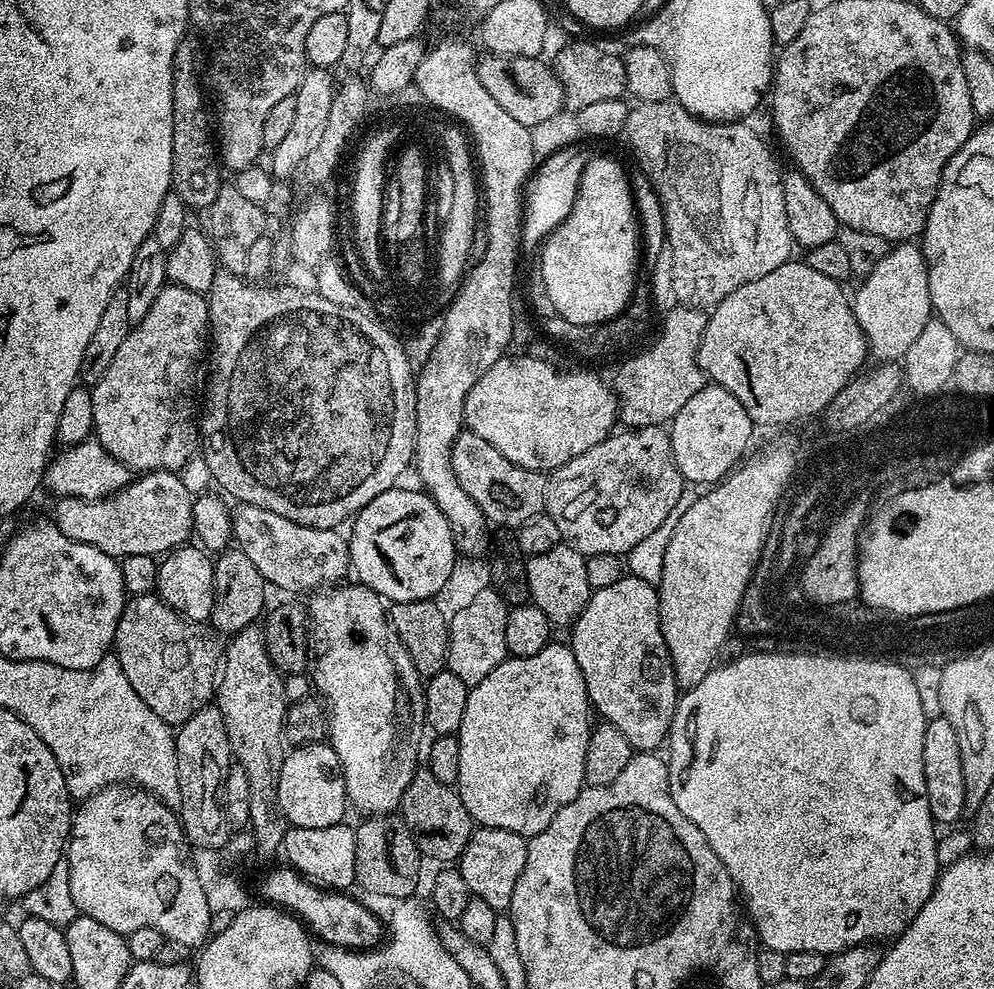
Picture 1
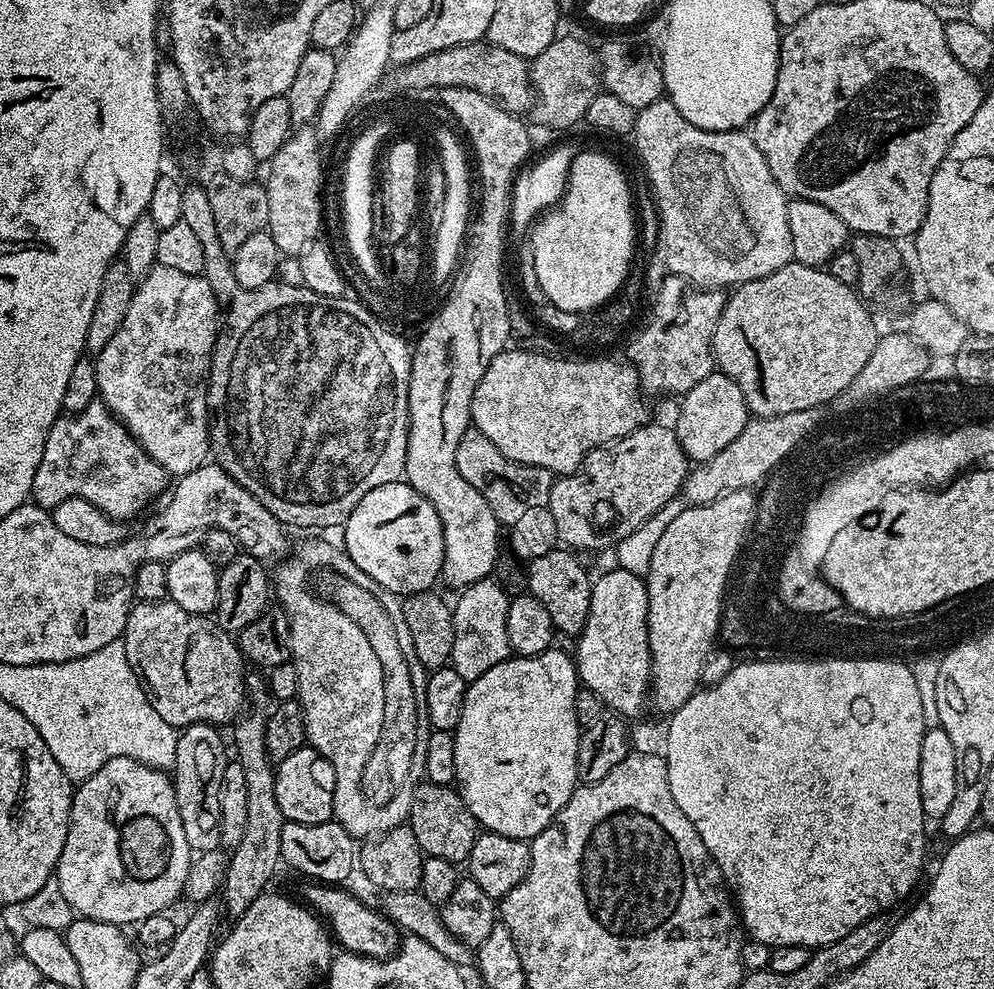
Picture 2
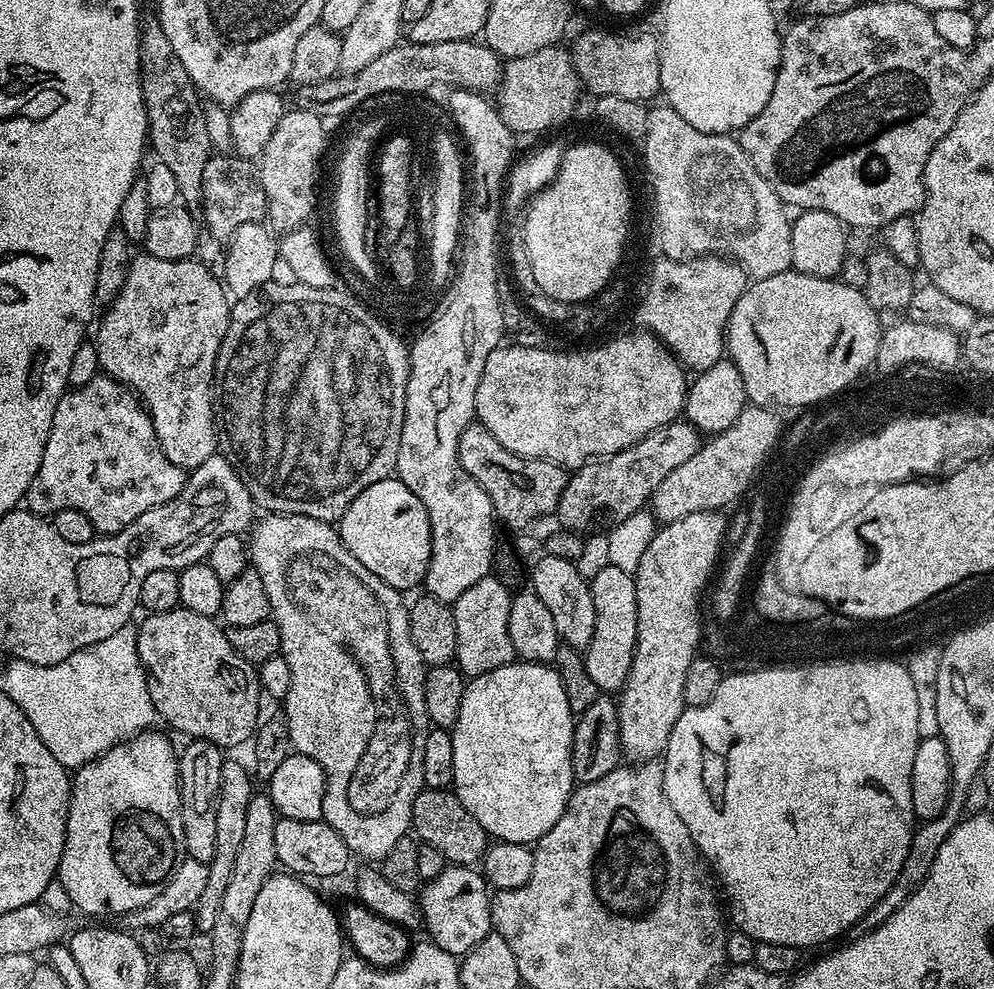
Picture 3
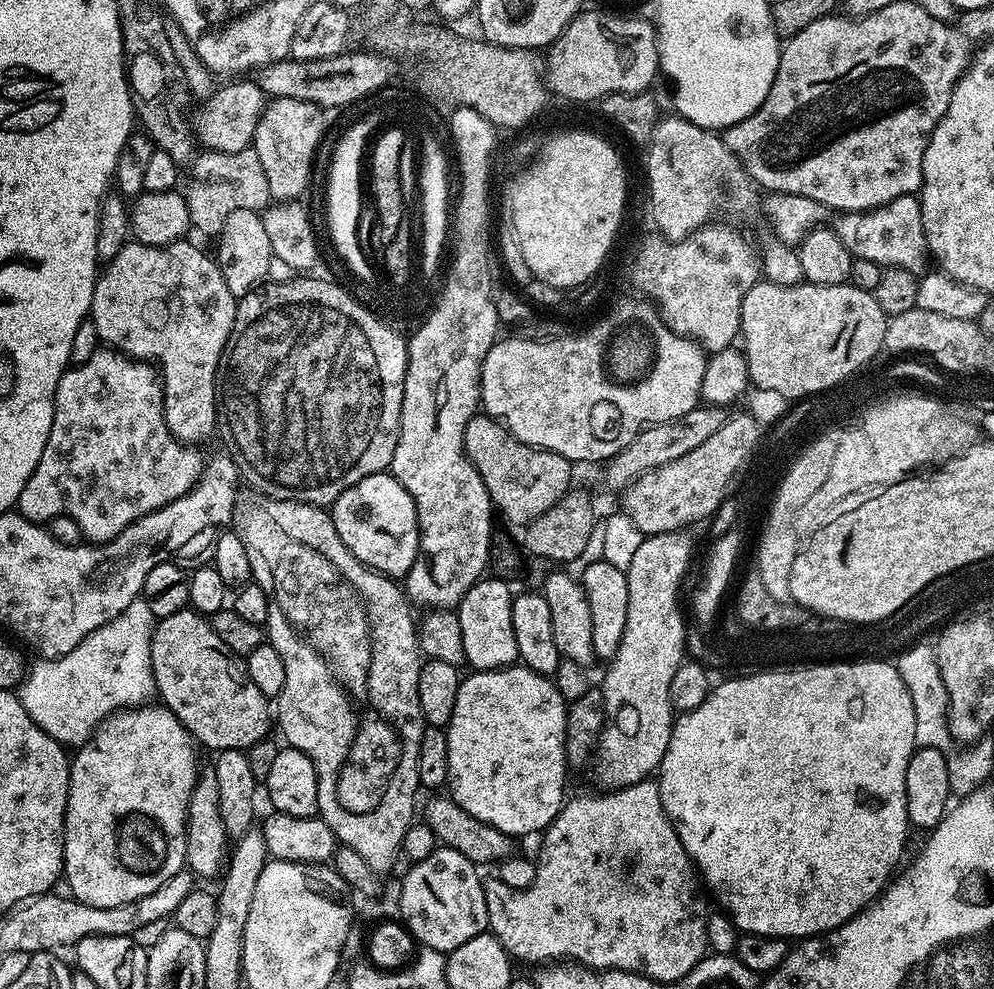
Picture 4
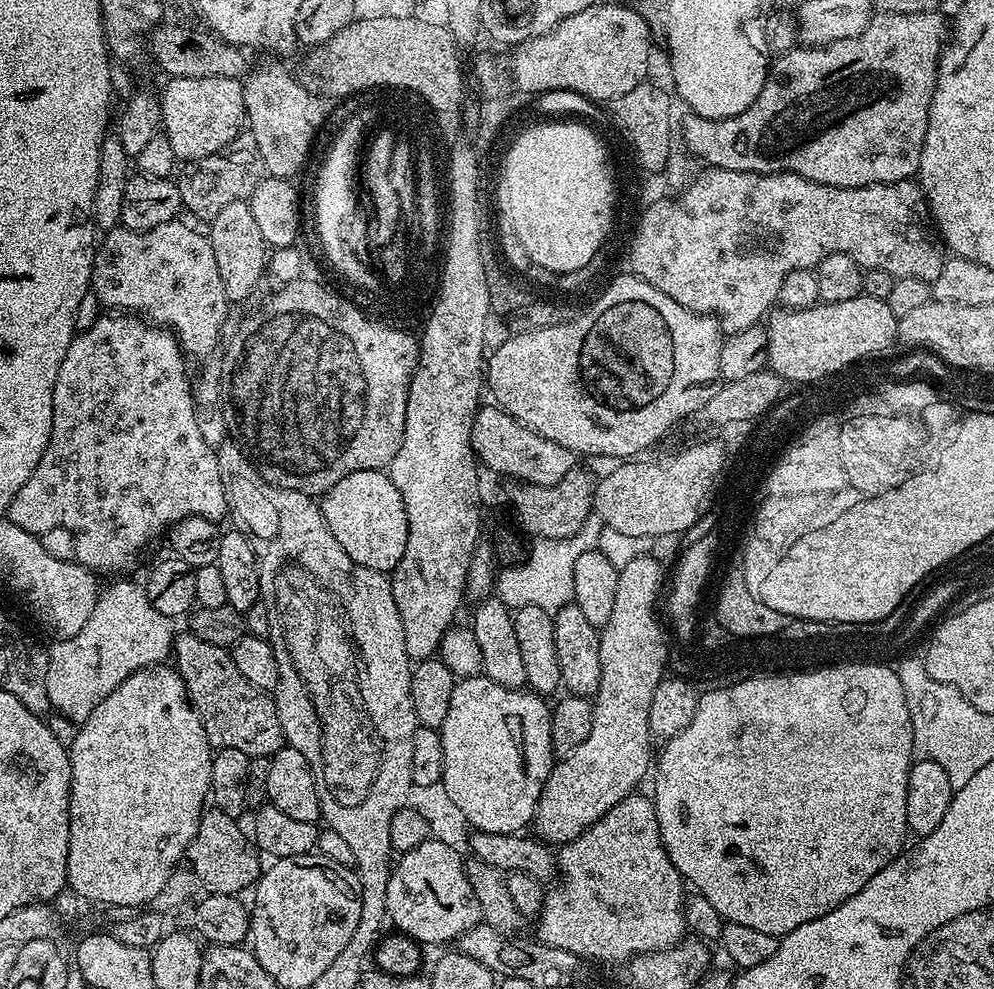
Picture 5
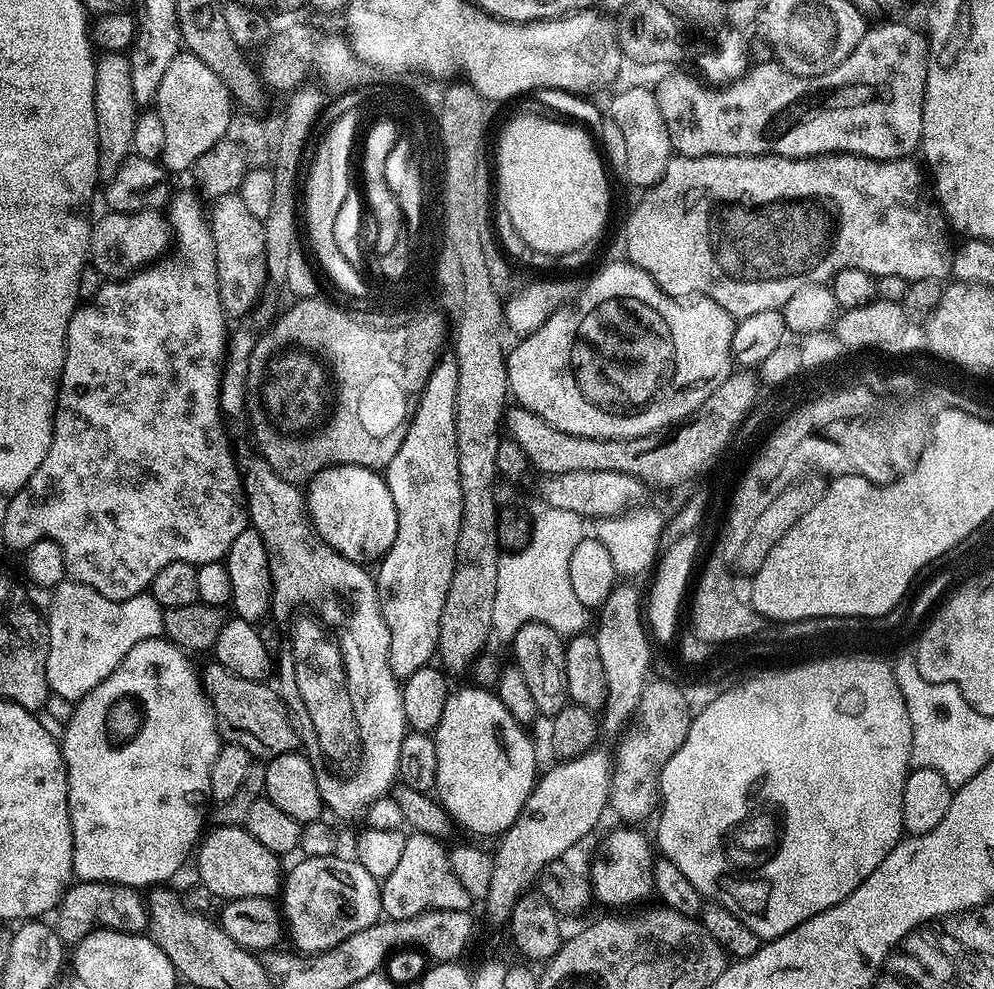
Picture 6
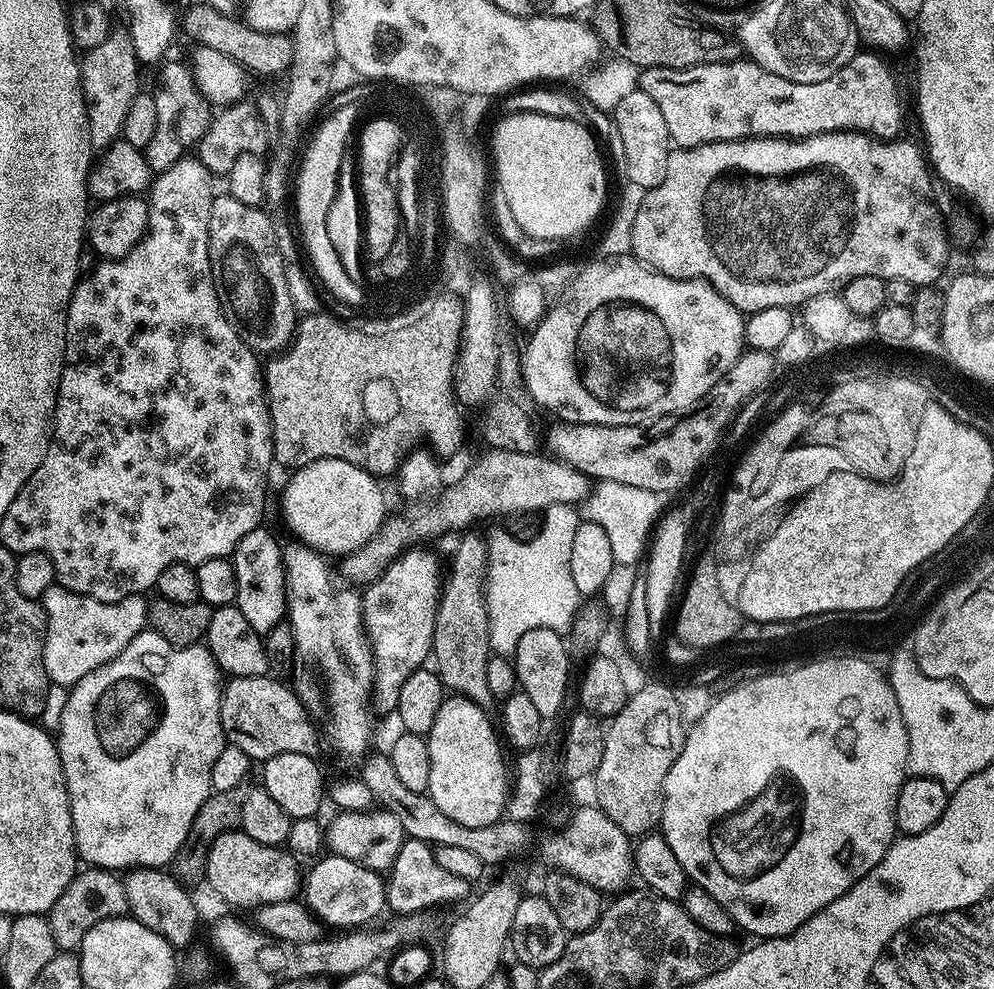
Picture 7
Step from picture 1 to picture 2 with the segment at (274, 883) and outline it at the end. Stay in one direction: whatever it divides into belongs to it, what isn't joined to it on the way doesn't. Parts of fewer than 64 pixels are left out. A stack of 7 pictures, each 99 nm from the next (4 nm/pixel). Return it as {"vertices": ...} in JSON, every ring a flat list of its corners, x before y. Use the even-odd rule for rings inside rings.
{"vertices":[[312,882,309,885,304,892,305,898,303,899,323,917,335,943,337,940,344,947,341,949,345,953,367,956,369,960,387,960,399,952,402,933,383,911,375,912,370,905,363,904,358,897,343,892,343,887,325,886,320,882]]}

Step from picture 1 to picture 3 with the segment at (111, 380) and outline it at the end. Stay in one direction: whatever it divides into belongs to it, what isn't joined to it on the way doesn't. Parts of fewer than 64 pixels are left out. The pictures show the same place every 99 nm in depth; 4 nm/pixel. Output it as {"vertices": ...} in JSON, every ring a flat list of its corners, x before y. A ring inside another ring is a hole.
{"vertices":[[140,254,129,264,126,282,105,312,108,313,101,318,100,329,94,336,100,368,140,397,152,419,160,449,170,462,185,470,202,466,206,458,218,452,214,407,216,359,232,317,230,297,221,277,212,274,196,258,171,260]]}

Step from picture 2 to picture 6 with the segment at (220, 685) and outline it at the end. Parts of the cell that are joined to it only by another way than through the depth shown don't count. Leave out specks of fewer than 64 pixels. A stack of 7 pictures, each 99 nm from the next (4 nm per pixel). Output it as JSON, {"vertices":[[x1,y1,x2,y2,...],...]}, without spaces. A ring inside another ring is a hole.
{"vertices":[[217,662,206,665,204,672,202,668,202,685,205,696,212,704,216,730,223,743,242,746,242,750,264,762,297,747,298,741,292,721,289,720,288,712,280,700,280,693,275,687,267,688,267,683,236,677]]}

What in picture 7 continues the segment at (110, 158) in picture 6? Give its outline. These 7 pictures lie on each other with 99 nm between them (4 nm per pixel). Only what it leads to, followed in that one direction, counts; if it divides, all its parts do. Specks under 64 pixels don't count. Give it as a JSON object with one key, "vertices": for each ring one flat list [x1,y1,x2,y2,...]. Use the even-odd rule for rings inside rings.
{"vertices":[[116,30,102,46,89,48,80,60,80,81,84,91,84,101,88,107,88,125,90,126,90,142,93,149,105,150,115,140,121,139,126,114,130,110,130,102,138,95,132,84,138,79,138,61,134,46,129,40,127,31]]}

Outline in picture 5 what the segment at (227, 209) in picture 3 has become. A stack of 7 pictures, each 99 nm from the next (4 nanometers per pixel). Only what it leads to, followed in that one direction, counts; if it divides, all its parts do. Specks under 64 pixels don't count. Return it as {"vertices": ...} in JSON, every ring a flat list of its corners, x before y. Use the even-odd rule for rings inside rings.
{"vertices":[[241,134,228,147,201,160,183,165,184,173,178,176,180,203,204,222,210,222,230,202,247,200,256,184,265,175,264,159,251,134]]}

